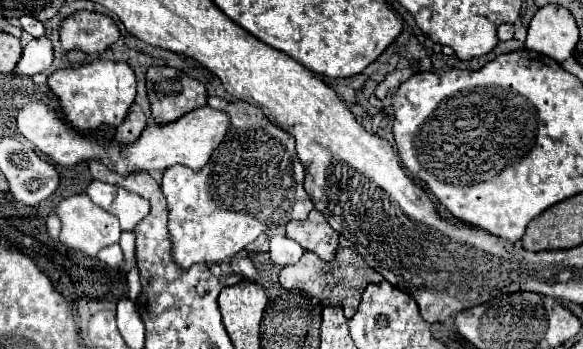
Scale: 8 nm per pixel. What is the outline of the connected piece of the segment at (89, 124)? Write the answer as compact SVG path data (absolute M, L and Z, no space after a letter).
M94 60L78 68L56 70L50 76L48 86L58 96L66 122L70 122L78 132L92 132L102 124L120 126L136 96L136 78L132 68L126 62L110 60Z

